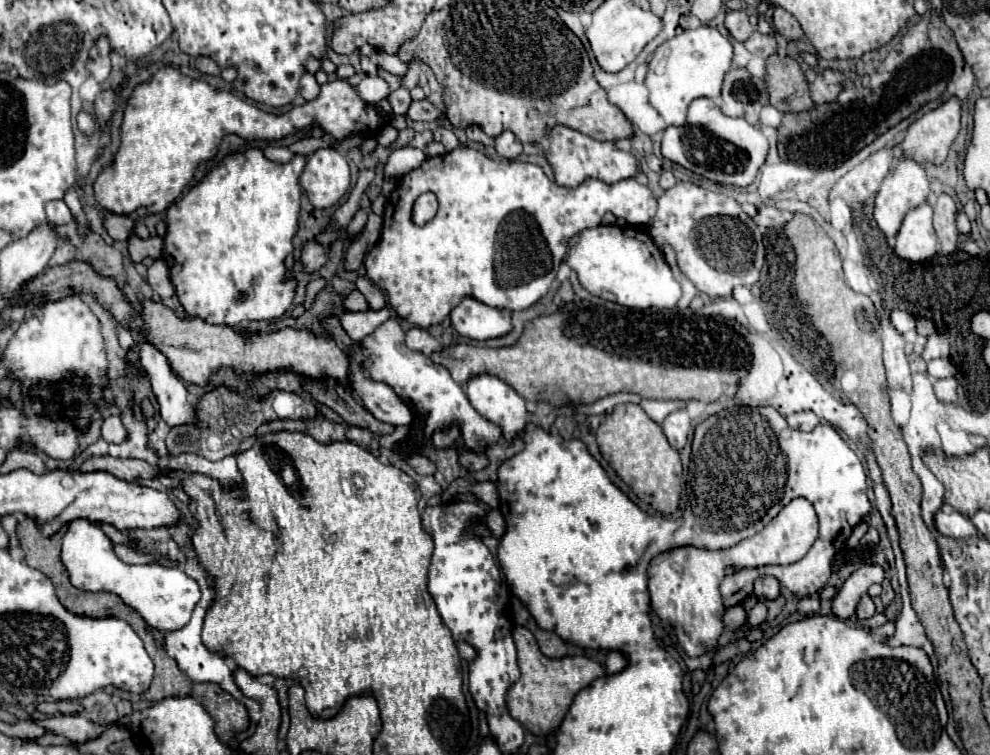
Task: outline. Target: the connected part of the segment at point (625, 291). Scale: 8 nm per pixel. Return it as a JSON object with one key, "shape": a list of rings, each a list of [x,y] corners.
{"shape":[[[600,225],[580,233],[580,241],[568,253],[568,265],[576,271],[580,285],[606,301],[632,309],[672,309],[682,297],[682,287],[674,279],[660,247],[640,227]]]}

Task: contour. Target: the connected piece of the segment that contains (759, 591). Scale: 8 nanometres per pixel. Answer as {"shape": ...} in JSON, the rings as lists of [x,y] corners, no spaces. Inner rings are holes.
{"shape":[[[762,575],[756,579],[754,583],[754,593],[758,597],[766,597],[766,599],[776,599],[780,595],[780,583],[776,577],[772,575]]]}

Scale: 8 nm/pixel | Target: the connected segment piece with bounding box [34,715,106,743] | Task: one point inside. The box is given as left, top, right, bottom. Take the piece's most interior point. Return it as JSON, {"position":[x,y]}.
{"position":[75,727]}

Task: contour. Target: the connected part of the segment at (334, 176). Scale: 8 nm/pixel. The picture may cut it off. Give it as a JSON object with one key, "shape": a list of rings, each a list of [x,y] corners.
{"shape":[[[322,147],[314,151],[308,155],[300,185],[316,209],[328,209],[336,205],[350,185],[350,167],[346,157],[334,147]]]}

